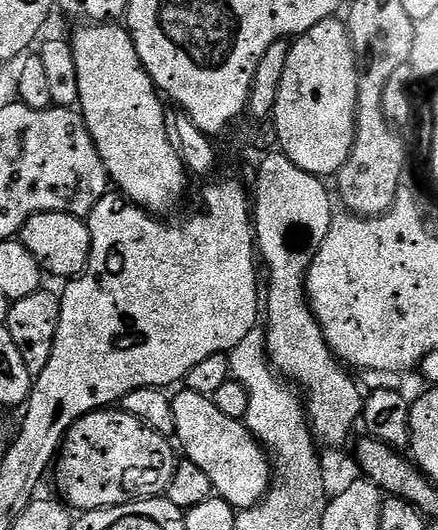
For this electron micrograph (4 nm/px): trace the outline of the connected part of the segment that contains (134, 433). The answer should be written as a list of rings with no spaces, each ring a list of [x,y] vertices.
[[[121,409],[90,411],[75,422],[63,436],[63,445],[53,467],[53,479],[59,486],[62,502],[79,513],[103,511],[107,507],[120,507],[134,503],[140,497],[155,497],[166,492],[167,485],[175,472],[176,448],[171,448],[172,440],[146,427],[137,417]]]

